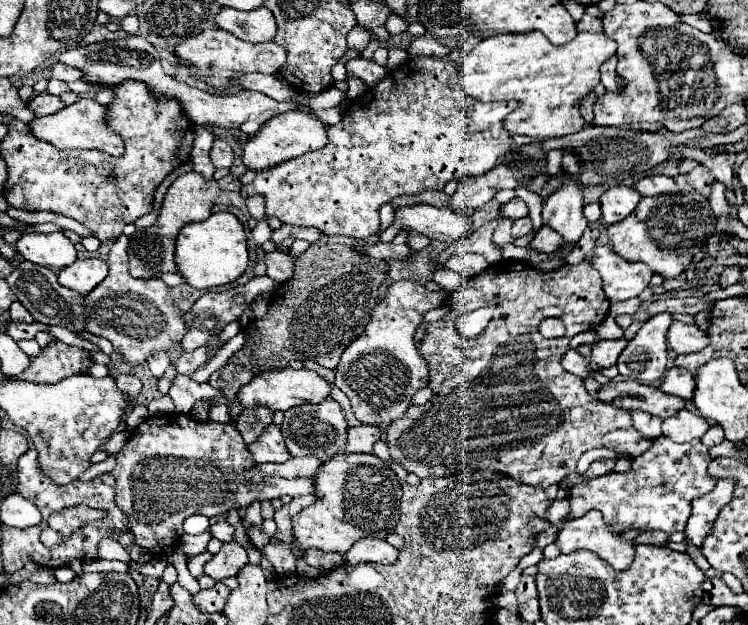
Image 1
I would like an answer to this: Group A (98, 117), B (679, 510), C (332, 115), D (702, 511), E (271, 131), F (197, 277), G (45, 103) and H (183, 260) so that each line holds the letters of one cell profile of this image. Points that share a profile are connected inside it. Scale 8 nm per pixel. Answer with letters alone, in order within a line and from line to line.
A
B
C
D
E
F H
G

